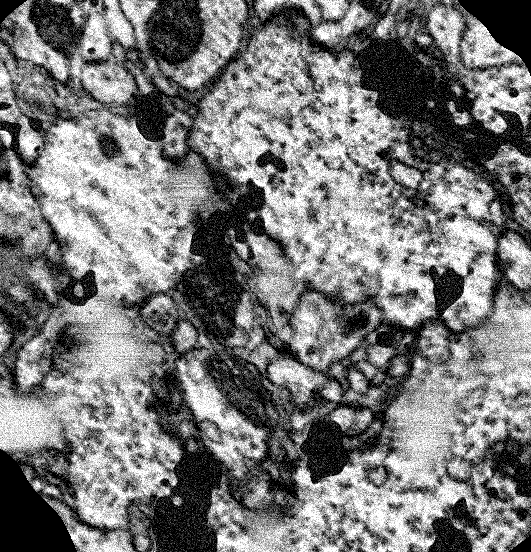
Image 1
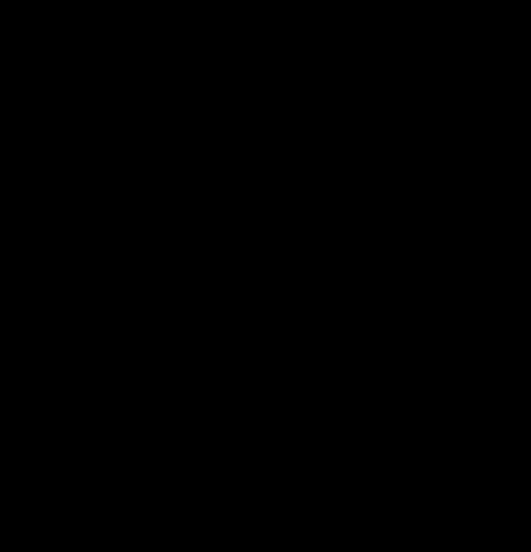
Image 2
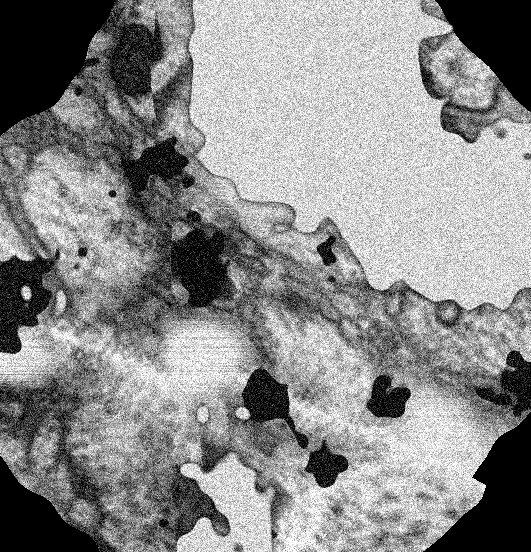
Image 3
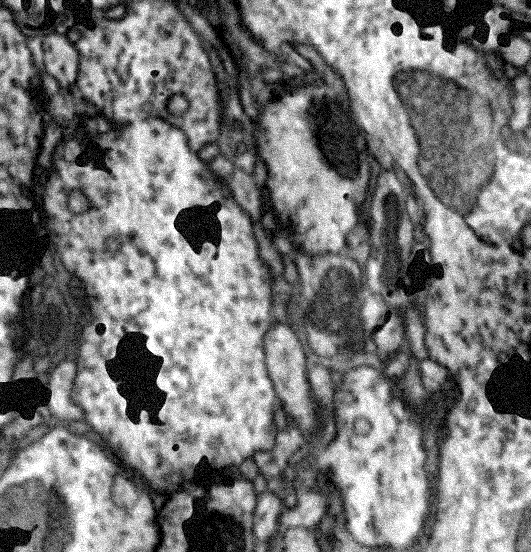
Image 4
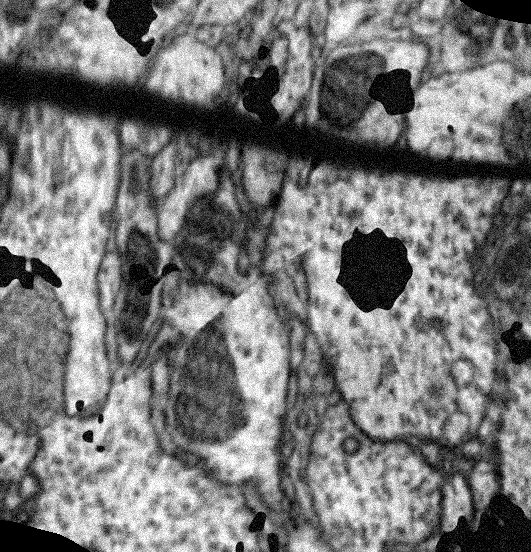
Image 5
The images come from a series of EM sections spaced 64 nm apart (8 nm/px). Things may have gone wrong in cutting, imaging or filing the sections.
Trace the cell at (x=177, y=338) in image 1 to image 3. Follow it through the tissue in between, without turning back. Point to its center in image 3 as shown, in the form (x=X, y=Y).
(x=178, y=292)

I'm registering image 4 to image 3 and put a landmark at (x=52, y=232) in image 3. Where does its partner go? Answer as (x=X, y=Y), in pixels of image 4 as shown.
(x=412, y=475)

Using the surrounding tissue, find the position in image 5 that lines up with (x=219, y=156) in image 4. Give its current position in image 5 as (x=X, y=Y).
(x=326, y=391)

